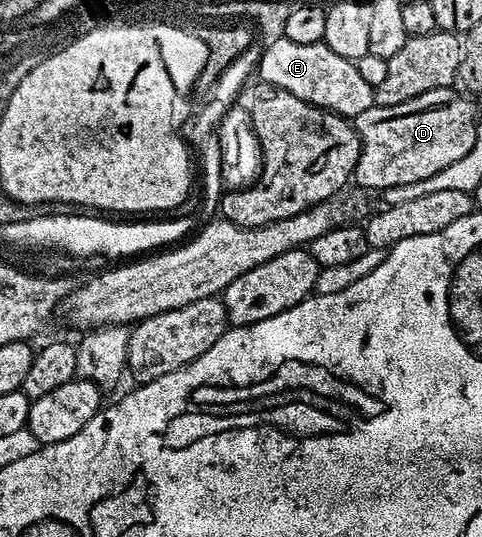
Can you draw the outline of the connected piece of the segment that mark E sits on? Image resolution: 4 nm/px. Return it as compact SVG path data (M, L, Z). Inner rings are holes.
M284 37L267 42L263 46L258 76L265 85L273 85L282 91L290 91L311 105L329 109L339 117L354 119L374 104L374 87L362 79L354 61L334 55L323 40L314 43L294 43Z

